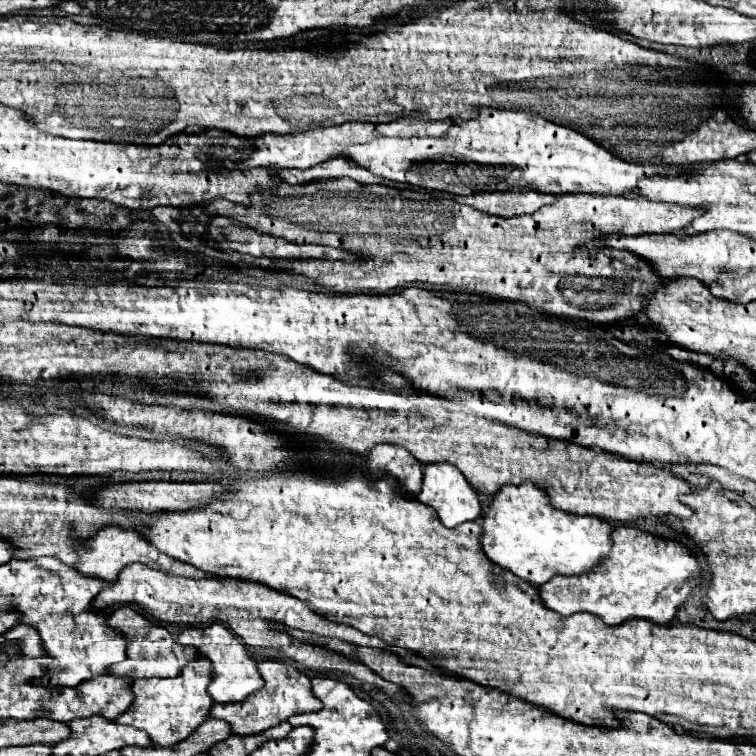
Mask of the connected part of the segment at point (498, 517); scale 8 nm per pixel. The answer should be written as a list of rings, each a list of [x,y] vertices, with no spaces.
[[[534,483],[506,485],[490,503],[488,513],[482,515],[480,545],[484,555],[512,571],[530,585],[544,585],[554,575],[576,575],[600,563],[602,555],[612,549],[614,527],[592,515],[574,515],[558,511],[548,505],[546,493]]]

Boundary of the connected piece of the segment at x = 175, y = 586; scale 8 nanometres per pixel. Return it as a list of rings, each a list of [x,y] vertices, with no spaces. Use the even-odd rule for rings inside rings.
[[[132,563],[130,567],[124,567],[122,575],[118,575],[118,579],[110,587],[104,587],[94,597],[94,605],[90,609],[92,611],[106,611],[106,609],[124,607],[124,605],[142,607],[154,619],[174,623],[174,625],[200,627],[200,625],[216,621],[216,623],[222,623],[222,625],[230,627],[230,631],[234,631],[246,645],[276,647],[280,651],[294,651],[294,661],[304,665],[306,669],[340,671],[340,673],[354,675],[362,683],[380,683],[380,679],[378,677],[374,679],[374,673],[366,665],[356,663],[356,661],[352,661],[348,657],[342,657],[334,651],[328,651],[324,647],[300,643],[300,641],[292,639],[286,633],[274,633],[270,629],[270,623],[284,623],[288,627],[302,629],[302,631],[312,631],[312,633],[318,633],[318,635],[324,635],[324,637],[338,637],[338,639],[344,639],[344,641],[352,643],[352,645],[382,647],[384,643],[380,639],[362,635],[354,627],[332,623],[332,621],[324,619],[322,615],[310,611],[310,607],[306,603],[302,603],[300,599],[278,593],[270,587],[264,587],[262,583],[240,581],[240,579],[214,579],[214,577],[212,579],[174,577],[174,575],[166,575],[162,571],[154,571],[150,567],[142,567],[142,563]]]

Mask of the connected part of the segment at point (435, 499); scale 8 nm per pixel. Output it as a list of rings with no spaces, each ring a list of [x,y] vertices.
[[[450,463],[424,465],[422,491],[416,495],[416,499],[422,501],[424,505],[430,505],[438,513],[444,527],[456,527],[456,525],[464,523],[464,521],[476,521],[480,517],[480,513],[482,513],[478,493],[470,487],[466,477]]]

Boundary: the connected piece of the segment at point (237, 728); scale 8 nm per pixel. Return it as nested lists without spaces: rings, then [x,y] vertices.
[[[260,661],[256,667],[264,679],[262,691],[254,691],[254,695],[248,695],[248,699],[244,699],[242,703],[226,703],[226,705],[216,703],[214,711],[210,711],[210,717],[226,719],[234,735],[256,735],[264,729],[270,729],[286,721],[292,715],[320,711],[322,701],[312,695],[310,679],[302,671],[294,669],[292,665],[278,663],[278,661]]]

